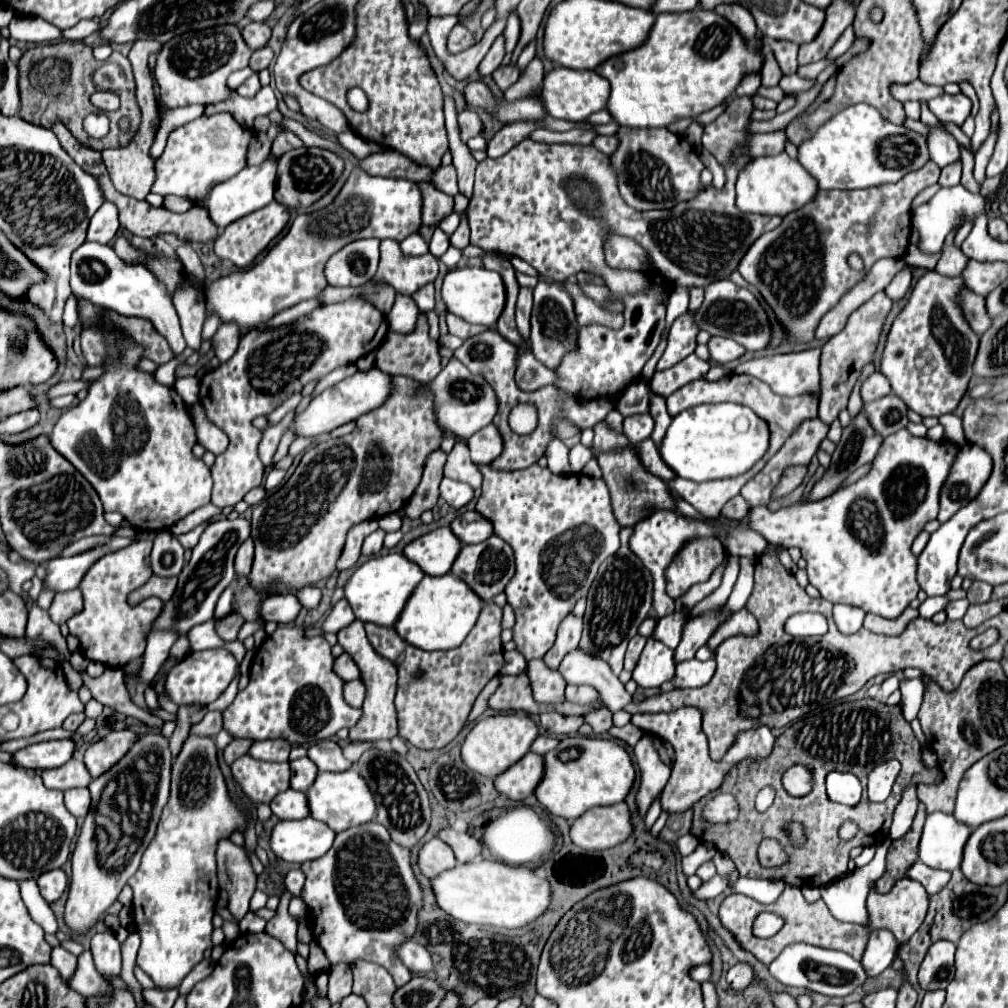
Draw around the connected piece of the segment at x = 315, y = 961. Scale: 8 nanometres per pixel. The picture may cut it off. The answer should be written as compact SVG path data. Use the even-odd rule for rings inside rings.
M312 944L310 948L312 948L312 950L310 950L310 960L308 960L308 970L310 970L312 974L320 974L320 972L328 970L330 962L328 962L328 958L324 956L324 952L322 952L320 948L314 948L314 944Z

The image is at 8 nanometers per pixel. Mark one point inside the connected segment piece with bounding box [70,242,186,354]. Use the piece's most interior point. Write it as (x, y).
(98, 276)

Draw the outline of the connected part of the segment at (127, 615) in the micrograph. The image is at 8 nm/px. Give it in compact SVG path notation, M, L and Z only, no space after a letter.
M138 540L130 544L130 548L124 548L122 552L98 560L98 564L94 564L82 578L80 590L84 594L84 610L82 614L72 616L68 628L70 634L78 636L82 652L88 660L120 668L144 654L148 632L152 630L154 620L160 616L164 602L152 596L132 608L128 606L126 598L132 590L140 588L150 580L152 568L146 564L146 558L150 556L152 546L153 542L150 540Z

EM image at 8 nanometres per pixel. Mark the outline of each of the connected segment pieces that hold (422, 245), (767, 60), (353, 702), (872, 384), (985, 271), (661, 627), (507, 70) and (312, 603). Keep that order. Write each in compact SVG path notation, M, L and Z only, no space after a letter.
M412 232L400 243L400 247L405 256L420 256L428 252L428 242L420 236L420 232Z
M768 46L762 48L762 70L760 72L762 72L762 86L778 86L782 78L782 70Z
M350 680L344 684L344 700L352 708L362 708L364 702L364 684L362 680Z
M878 370L862 386L862 400L864 402L872 402L872 400L882 398L882 396L888 396L888 394L892 394L890 382Z
M970 260L966 270L962 272L962 276L964 276L968 288L974 290L974 294L980 294L986 298L1006 278L1006 264Z
M672 612L670 616L664 616L664 618L658 618L656 622L656 628L654 632L650 634L650 638L662 642L664 646L668 648L676 648L678 642L680 642L680 632L682 632L682 624L686 622L686 614L682 612Z
M501 66L492 74L492 78L494 78L494 82L498 84L500 90L508 90L508 88L518 80L518 68Z
M306 586L306 588L298 590L298 592L296 592L296 596L298 596L300 604L302 604L304 608L308 608L308 610L316 608L316 606L318 606L318 602L320 602L320 598L322 598L322 594L320 594L320 590L318 590L316 586Z

